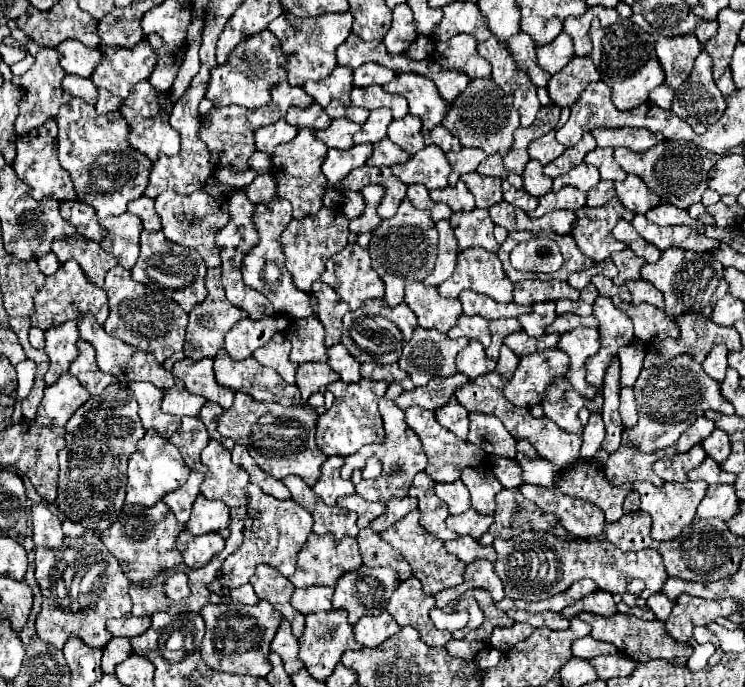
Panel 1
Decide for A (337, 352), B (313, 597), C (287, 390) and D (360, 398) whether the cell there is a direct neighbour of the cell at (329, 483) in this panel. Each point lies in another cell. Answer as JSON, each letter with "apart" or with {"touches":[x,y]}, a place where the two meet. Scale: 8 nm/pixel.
{"A":"apart","B":"apart","C":"apart","D":{"touches":[335,455]}}

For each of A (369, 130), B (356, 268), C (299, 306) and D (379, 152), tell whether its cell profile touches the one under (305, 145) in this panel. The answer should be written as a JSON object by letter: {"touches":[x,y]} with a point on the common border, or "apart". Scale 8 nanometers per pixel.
{"A":"apart","B":"apart","C":{"touches":[289,203]},"D":"apart"}

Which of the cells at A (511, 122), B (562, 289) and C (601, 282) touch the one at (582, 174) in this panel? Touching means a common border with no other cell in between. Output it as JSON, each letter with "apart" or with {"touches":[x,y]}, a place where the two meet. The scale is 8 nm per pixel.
{"A":"apart","B":"apart","C":"apart"}

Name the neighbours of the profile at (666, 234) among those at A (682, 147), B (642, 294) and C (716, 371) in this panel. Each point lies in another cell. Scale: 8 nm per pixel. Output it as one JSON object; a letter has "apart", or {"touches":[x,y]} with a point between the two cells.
{"A":"apart","B":"apart","C":"apart"}

